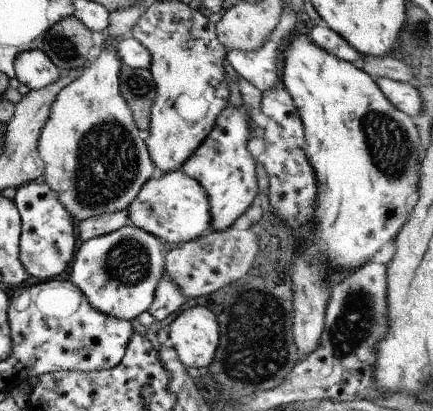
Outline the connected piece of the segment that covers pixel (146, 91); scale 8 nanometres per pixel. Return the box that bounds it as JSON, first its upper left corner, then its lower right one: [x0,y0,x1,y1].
[120,69,156,135]

